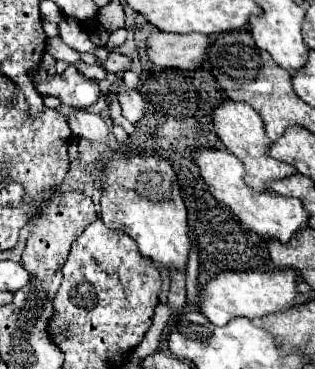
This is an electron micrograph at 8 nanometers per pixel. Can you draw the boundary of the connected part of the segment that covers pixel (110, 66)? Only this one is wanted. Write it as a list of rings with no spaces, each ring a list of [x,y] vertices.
[[[112,52],[108,60],[104,62],[106,72],[126,72],[130,70],[130,66],[132,66],[132,58],[126,54],[118,54],[118,52]]]

